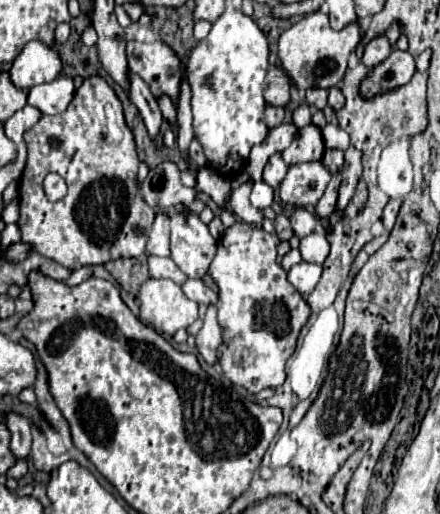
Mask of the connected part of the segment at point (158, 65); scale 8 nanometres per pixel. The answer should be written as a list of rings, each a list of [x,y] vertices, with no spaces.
[[[128,40],[128,68],[138,74],[152,90],[154,98],[170,96],[172,102],[178,102],[178,88],[182,78],[178,54],[164,42],[142,44]]]

